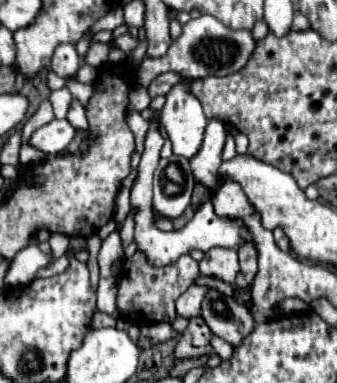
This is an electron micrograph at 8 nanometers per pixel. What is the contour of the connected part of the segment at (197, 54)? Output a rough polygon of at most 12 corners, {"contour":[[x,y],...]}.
{"contour":[[214,16],[184,24],[162,58],[144,58],[140,86],[174,70],[186,80],[238,72],[254,50],[250,30]]}

